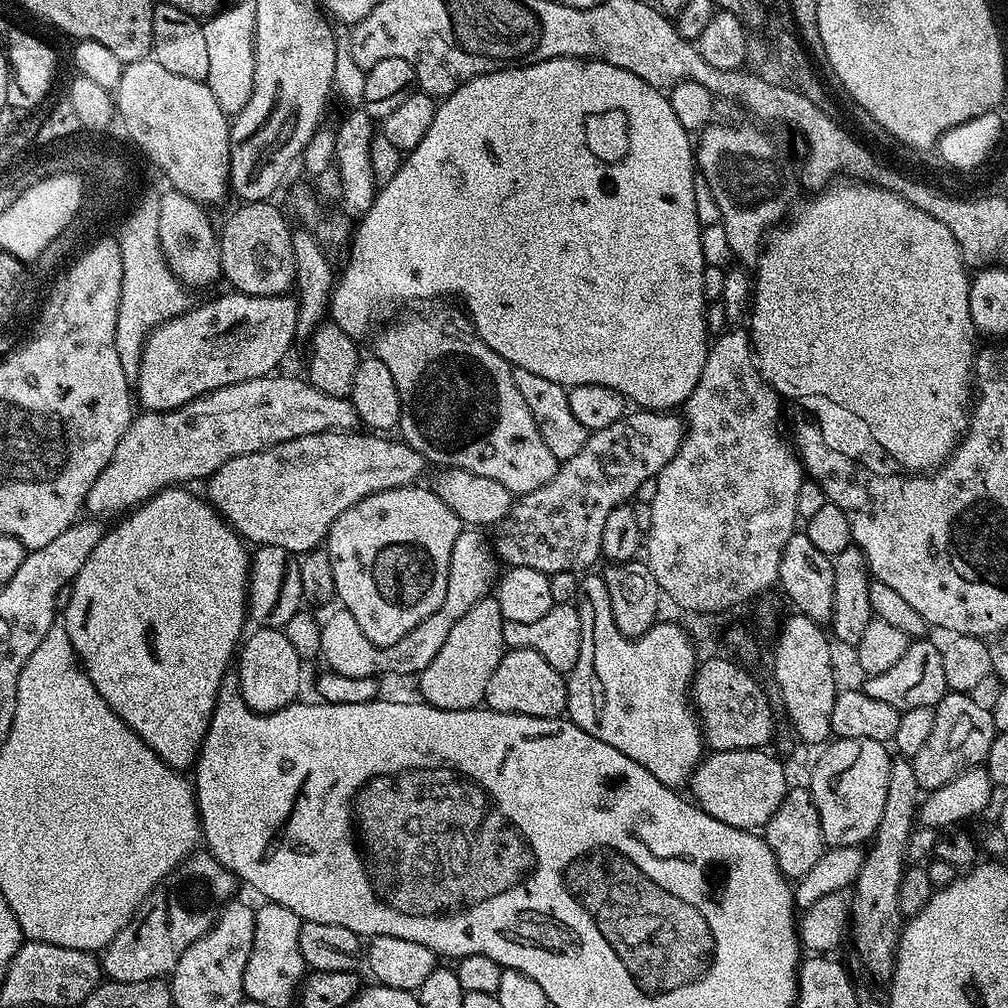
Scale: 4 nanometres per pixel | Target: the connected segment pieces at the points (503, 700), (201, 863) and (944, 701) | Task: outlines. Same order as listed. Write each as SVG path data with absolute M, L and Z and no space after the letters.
M513 648L505 651L502 662L498 662L498 670L494 670L486 686L484 704L495 712L559 717L568 706L565 673L554 670L554 666L550 666L550 662L546 662L546 658L534 650Z
M193 851L179 868L160 879L156 889L140 903L140 908L130 918L130 922L126 922L126 926L122 926L116 937L102 949L103 975L118 982L146 982L167 977L174 970L174 966L178 966L178 958L186 954L188 947L212 929L212 923L218 915L216 900L231 901L237 895L236 884L238 885L237 877L229 868L220 864L211 852Z
M949 691L936 705L934 730L930 730L930 738L922 750L910 757L918 786L925 793L934 791L938 786L946 786L946 782L958 778L958 774L966 769L983 765L987 761L998 729L992 717L992 708L983 708L976 698L966 692Z

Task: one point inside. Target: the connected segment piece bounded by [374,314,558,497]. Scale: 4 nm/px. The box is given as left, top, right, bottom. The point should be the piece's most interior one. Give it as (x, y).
(459, 408)

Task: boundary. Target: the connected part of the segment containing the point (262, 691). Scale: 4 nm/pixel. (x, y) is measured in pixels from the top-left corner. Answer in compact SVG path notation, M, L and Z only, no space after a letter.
M256 628L253 633L252 637L249 635L243 641L238 652L240 693L248 708L253 708L256 712L277 712L279 708L286 708L297 699L302 661L298 650L290 646L290 638L286 638L281 629Z

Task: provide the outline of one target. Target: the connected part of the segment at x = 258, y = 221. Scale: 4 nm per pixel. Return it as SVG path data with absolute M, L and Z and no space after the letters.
M268 200L241 203L241 208L219 229L221 266L219 271L232 283L231 287L248 296L283 296L293 287L293 229L288 220Z

